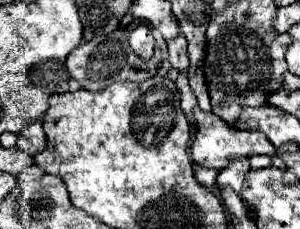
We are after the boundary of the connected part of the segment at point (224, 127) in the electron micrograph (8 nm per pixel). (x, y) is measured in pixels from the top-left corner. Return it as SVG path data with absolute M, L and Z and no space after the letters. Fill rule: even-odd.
M195 107L193 113L195 113L197 133L195 133L195 141L191 145L191 159L197 165L221 171L223 167L227 167L227 163L231 163L231 155L243 155L243 157L251 157L251 155L275 157L277 155L275 147L271 145L271 141L261 131L239 131L239 129L233 129L227 123L223 123L223 119L215 117L213 113L205 113L199 107Z

